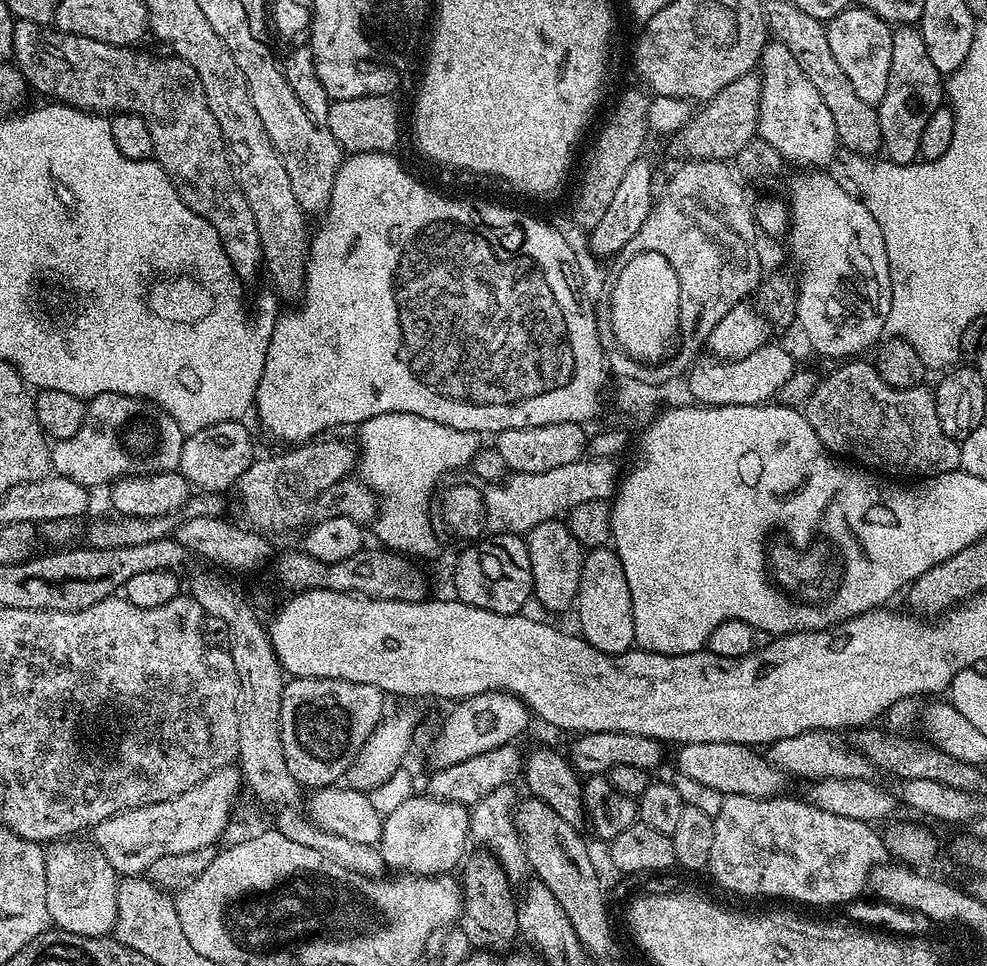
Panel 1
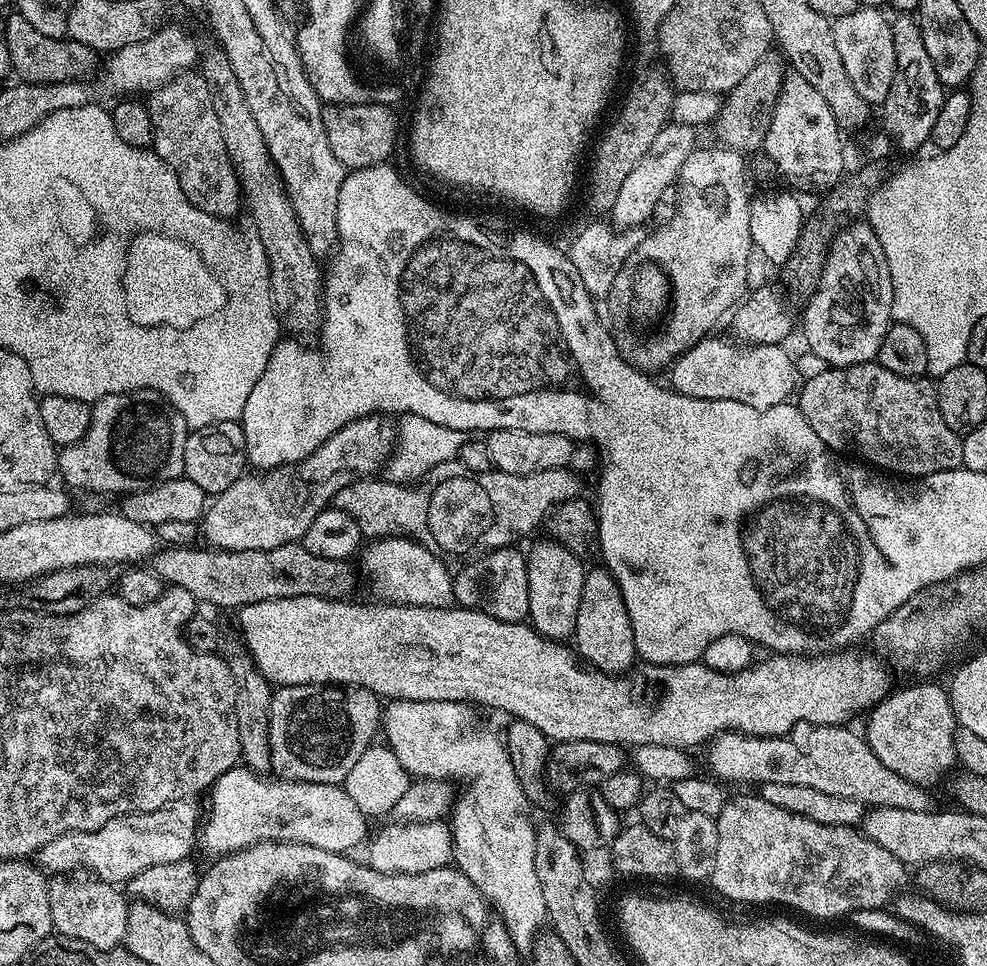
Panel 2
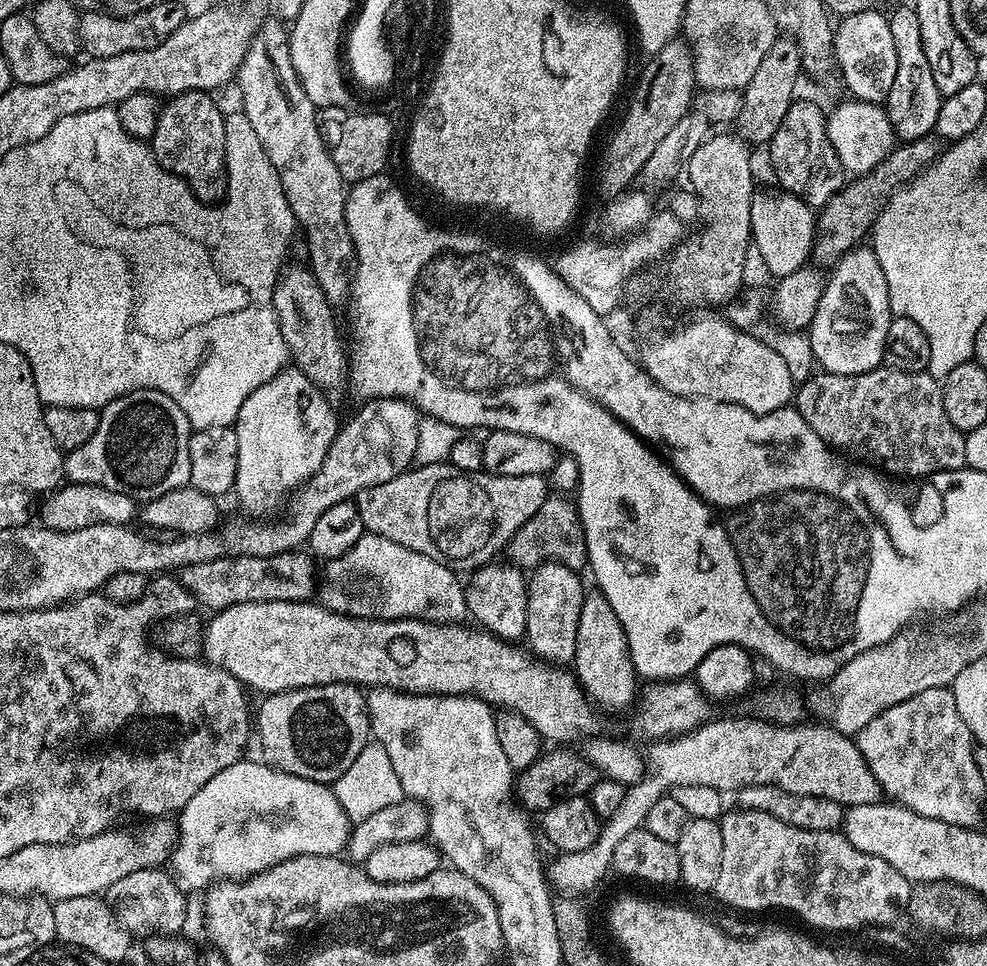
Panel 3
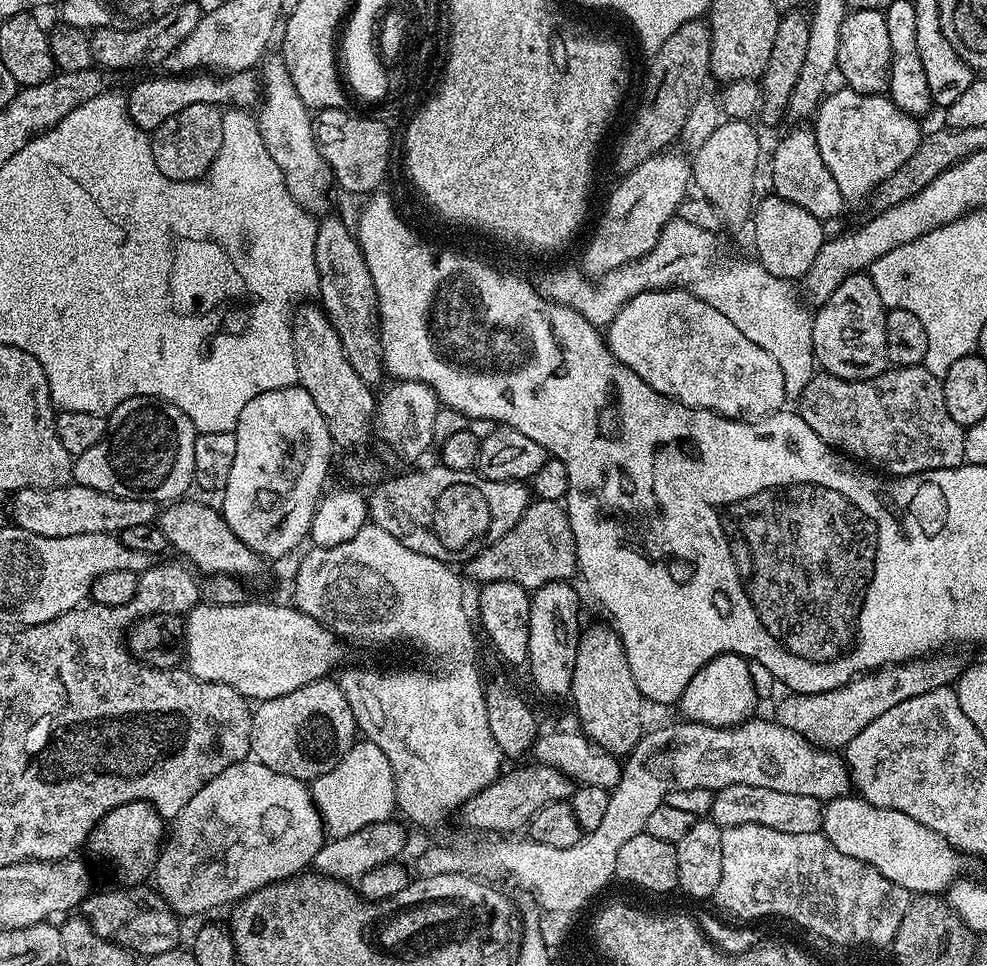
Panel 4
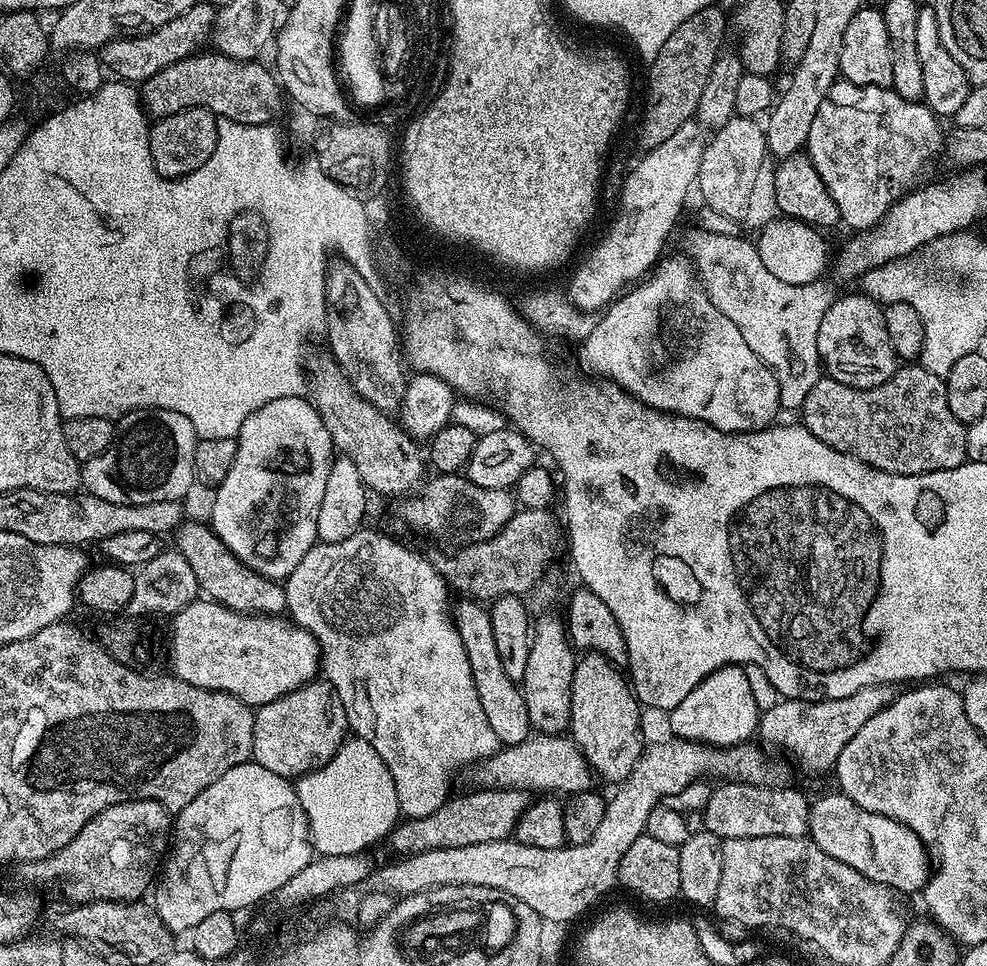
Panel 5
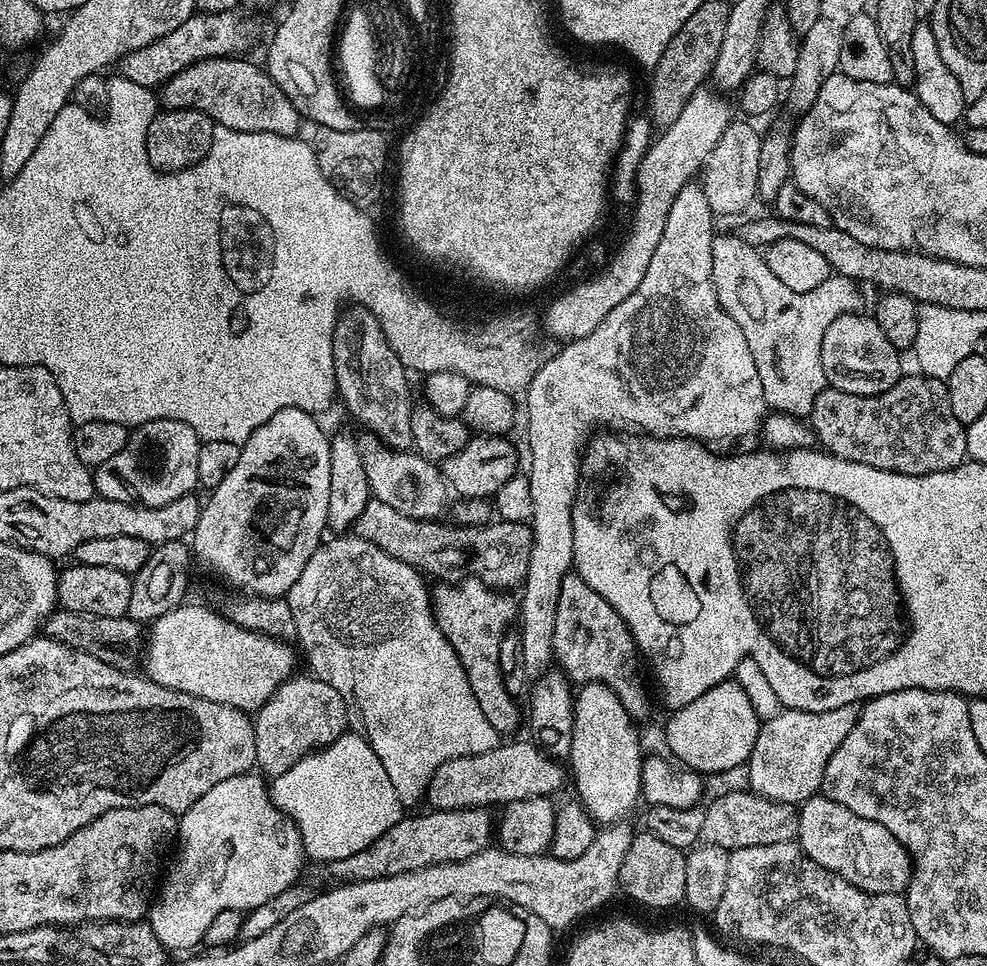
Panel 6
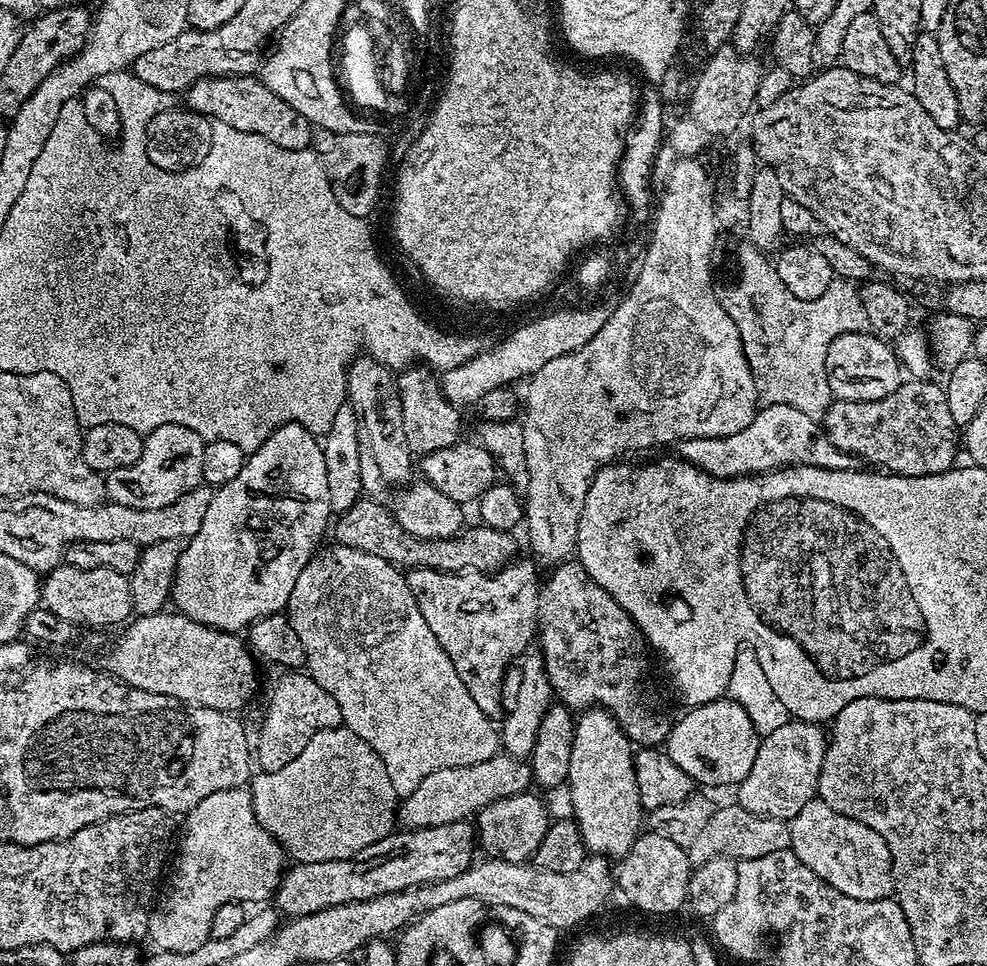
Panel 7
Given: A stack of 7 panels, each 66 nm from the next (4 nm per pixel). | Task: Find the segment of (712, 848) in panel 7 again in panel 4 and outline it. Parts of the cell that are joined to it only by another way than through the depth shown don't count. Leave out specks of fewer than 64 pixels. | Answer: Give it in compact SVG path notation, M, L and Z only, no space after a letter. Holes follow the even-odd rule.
M726 786L714 795L710 819L720 829L757 824L770 826L770 830L786 830L786 834L814 834L824 826L824 804L818 798L806 798L806 794L782 794L782 790L766 790L762 786Z

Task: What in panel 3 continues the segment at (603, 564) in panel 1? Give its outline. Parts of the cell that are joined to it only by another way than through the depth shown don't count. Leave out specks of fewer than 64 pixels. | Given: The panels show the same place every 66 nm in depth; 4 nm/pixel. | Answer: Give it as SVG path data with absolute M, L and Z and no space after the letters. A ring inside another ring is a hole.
M596 590L585 595L582 614L578 614L574 675L580 681L589 700L601 709L609 708L612 712L620 712L623 708L628 710L637 699L638 677L634 662L630 658L630 646L624 624L618 618L618 614L614 614L610 602L606 602L606 598Z

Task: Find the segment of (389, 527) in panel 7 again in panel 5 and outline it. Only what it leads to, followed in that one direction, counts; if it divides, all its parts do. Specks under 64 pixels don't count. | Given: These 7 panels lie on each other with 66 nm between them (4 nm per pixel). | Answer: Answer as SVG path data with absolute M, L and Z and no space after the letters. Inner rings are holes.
M545 508L517 509L506 526L498 534L494 534L493 538L480 543L461 545L455 553L448 550L430 552L429 560L453 591L458 590L464 593L462 595L471 596L477 601L491 602L502 596L527 595L543 579L542 574L552 558L552 547L558 540L558 526L550 513L551 511Z

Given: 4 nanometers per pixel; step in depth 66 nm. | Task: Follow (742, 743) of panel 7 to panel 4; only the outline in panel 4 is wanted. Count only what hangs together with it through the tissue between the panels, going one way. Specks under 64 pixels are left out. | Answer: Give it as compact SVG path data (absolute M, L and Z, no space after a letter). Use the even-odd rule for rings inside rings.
M720 654L702 666L691 678L689 686L680 696L678 708L681 708L687 721L716 727L732 727L753 717L760 697L754 690L753 678L750 675L750 662L744 656Z

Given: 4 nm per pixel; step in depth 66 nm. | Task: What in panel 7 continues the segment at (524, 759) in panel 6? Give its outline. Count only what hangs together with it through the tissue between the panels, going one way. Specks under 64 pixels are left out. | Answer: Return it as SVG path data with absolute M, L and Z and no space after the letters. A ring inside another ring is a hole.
M499 752L470 766L440 767L422 778L417 789L397 805L397 823L404 828L442 826L471 819L490 802L527 791L533 783L532 767L523 759Z

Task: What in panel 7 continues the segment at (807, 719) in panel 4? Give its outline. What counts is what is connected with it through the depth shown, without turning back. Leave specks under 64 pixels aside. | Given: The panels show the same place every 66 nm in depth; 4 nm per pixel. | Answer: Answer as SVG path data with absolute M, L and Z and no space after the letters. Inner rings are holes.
M790 718L786 726L763 733L754 766L735 789L735 799L741 808L755 816L769 816L792 821L806 806L817 799L818 778L822 774L822 758L828 749L828 736L819 723Z

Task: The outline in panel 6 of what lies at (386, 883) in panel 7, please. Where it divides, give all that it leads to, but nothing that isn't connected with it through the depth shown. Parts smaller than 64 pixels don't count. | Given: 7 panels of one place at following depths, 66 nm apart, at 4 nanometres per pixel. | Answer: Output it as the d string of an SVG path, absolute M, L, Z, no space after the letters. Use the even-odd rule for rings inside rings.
M487 807L425 811L421 816L404 814L396 825L386 830L381 837L371 842L365 849L359 850L356 854L351 854L350 857L329 863L326 870L335 879L333 881L355 882L358 880L373 880L374 878L418 870L431 864L458 862L462 858L470 858L474 854L478 854L482 849L489 847L490 841L493 839L494 816L491 816L490 813L492 812Z

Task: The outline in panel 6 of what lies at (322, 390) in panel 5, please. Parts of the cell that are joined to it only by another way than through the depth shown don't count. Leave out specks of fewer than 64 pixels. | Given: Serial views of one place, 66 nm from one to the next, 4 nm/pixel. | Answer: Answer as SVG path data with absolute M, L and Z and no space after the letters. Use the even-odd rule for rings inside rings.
M371 434L359 437L358 445L369 493L374 498L410 518L433 521L441 517L449 491L441 469L433 461L422 458L415 450L389 448Z

